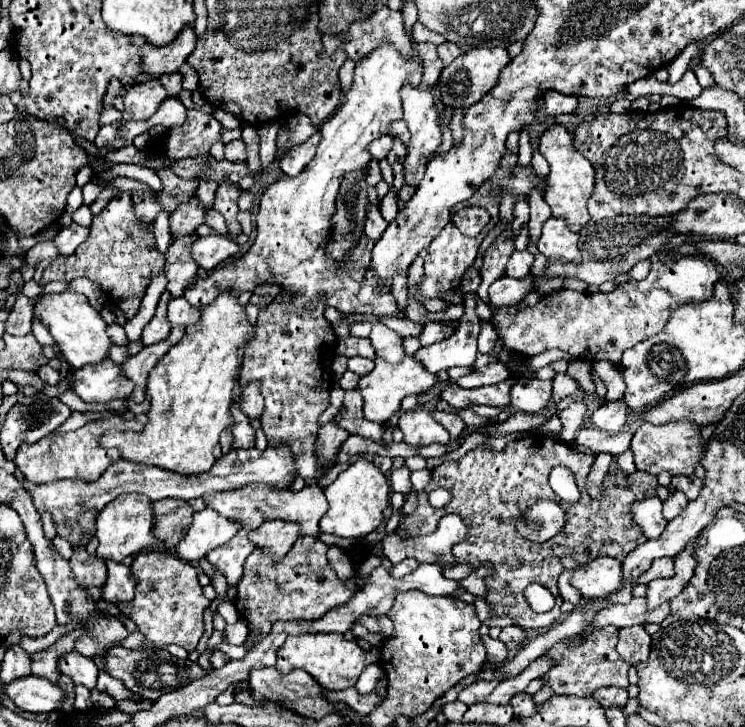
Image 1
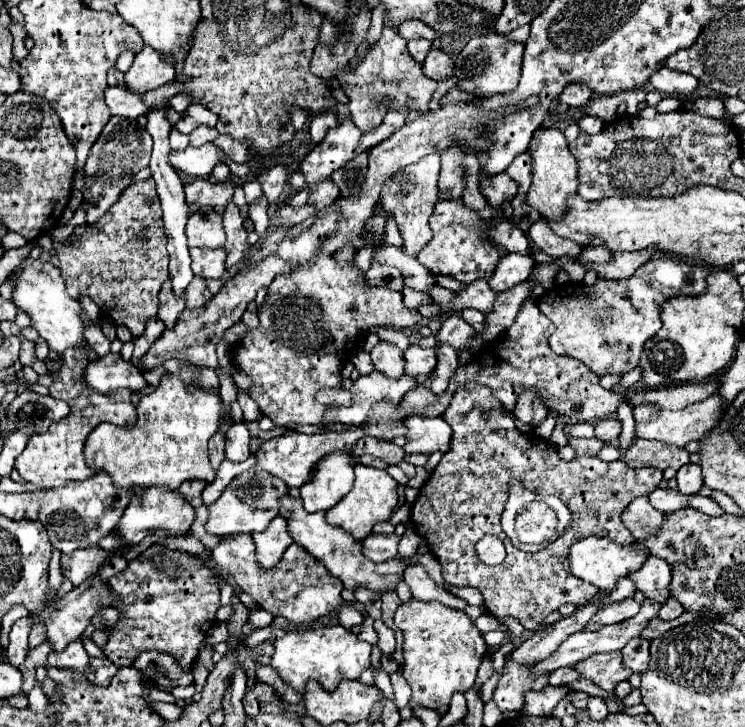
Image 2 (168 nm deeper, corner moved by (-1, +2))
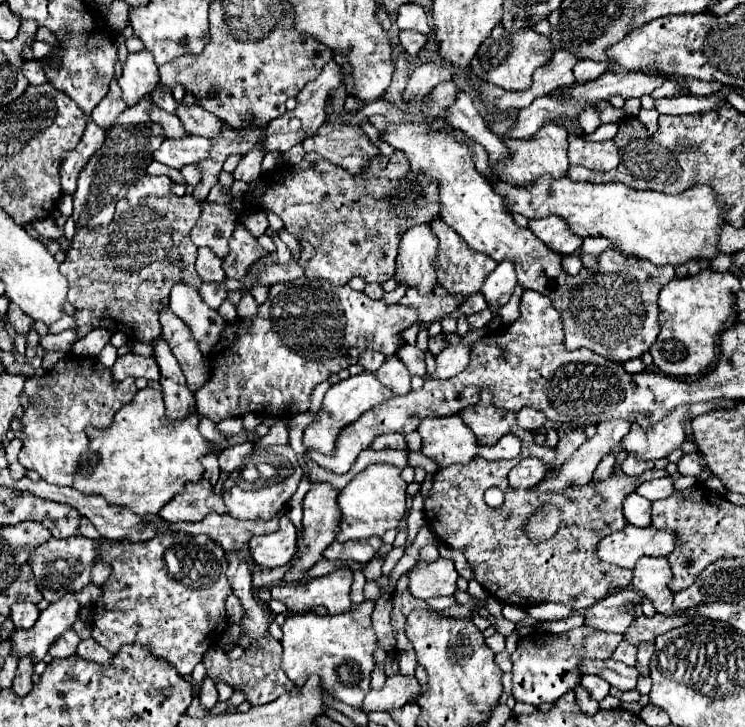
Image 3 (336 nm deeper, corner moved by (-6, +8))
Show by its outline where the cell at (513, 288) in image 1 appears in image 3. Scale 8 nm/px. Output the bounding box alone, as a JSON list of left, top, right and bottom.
[399,288,465,324]

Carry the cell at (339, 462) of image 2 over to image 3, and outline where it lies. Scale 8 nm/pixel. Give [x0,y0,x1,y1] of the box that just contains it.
[283,484,339,582]

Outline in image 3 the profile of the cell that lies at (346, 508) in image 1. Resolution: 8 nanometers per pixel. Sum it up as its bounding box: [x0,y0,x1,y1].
[335,464,407,542]

